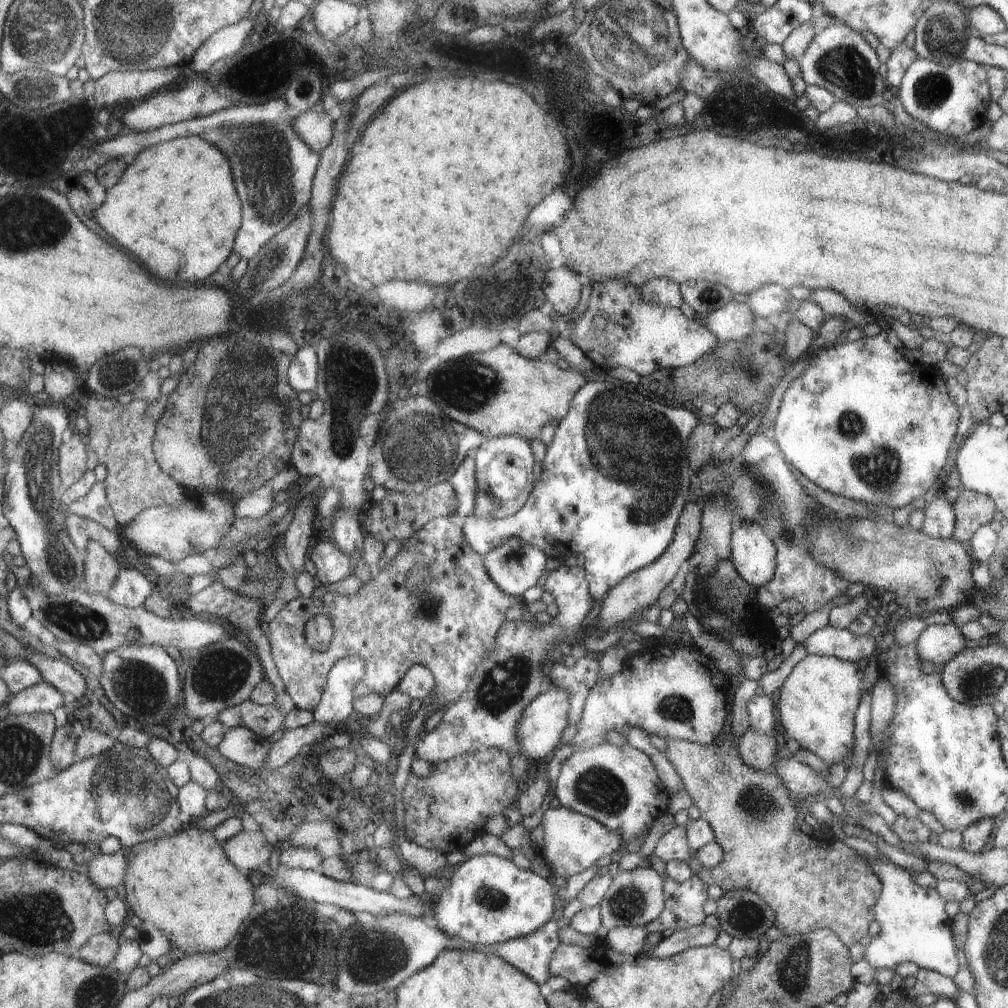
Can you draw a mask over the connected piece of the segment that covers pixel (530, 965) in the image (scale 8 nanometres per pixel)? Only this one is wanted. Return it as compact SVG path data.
M557 897L557 905L551 920L547 920L542 928L537 928L525 936L517 936L501 944L495 944L493 954L507 960L515 968L519 968L525 976L531 976L531 980L538 986L553 983L547 972L547 964L549 964L551 952L560 943L555 922L561 917L565 903L564 899Z

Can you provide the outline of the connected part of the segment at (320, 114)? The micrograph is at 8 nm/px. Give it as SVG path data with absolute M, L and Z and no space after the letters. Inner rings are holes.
M318 108L304 113L298 112L294 130L313 152L319 153L333 142L335 123L336 120L327 112Z

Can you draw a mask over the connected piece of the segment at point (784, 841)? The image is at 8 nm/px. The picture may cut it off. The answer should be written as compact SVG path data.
M730 733L727 734L726 739L723 741L720 740L718 743L711 742L711 744L705 744L705 746L703 746L703 744L682 740L664 740L664 743L666 744L665 750L663 750L665 758L673 764L675 772L677 772L679 778L681 778L681 784L683 784L684 791L687 793L687 796L691 798L692 804L697 806L699 816L703 818L703 820L706 820L707 824L711 827L713 841L717 842L723 851L721 860L713 866L713 868L702 867L699 872L697 872L697 878L699 878L701 882L714 884L715 887L722 891L745 889L755 893L757 896L761 897L761 900L763 900L771 910L773 910L773 914L775 914L775 926L783 929L785 931L785 936L826 928L827 930L831 930L831 932L839 938L841 944L848 949L853 944L865 942L867 939L867 926L873 921L871 907L876 903L878 894L881 890L881 881L879 880L879 877L871 870L871 868L869 868L869 866L867 866L867 864L865 864L865 858L841 842L839 836L825 840L825 838L818 838L813 834L806 835L801 832L795 820L798 812L796 811L795 804L793 804L793 797L785 788L781 779L778 776L775 776L771 771L757 772L757 770L747 768L747 764L743 764L743 762L739 760L739 756L737 756L737 746L733 748L731 742L729 742L729 738L731 738Z

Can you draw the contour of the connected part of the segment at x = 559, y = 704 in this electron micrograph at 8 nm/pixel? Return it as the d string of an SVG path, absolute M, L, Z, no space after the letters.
M557 686L557 688L542 691L523 710L522 718L519 718L519 724L517 724L517 742L519 742L519 748L527 754L528 759L533 758L533 756L537 756L535 760L549 757L559 747L561 732L568 725L567 710L569 710L569 704L567 704L567 700L569 700L569 692L563 690L561 686Z

